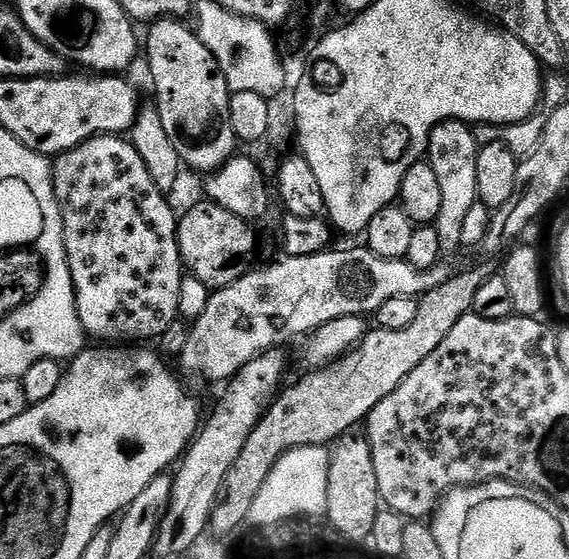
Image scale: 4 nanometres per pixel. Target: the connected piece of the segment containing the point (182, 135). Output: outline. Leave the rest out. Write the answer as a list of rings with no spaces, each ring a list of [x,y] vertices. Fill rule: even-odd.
[[[163,17],[149,24],[150,32],[144,35],[144,59],[150,66],[150,79],[154,82],[154,99],[160,121],[164,121],[164,129],[172,141],[176,153],[180,153],[183,164],[194,171],[213,173],[235,158],[236,140],[232,133],[232,121],[228,117],[228,105],[232,94],[228,81],[224,81],[224,73],[220,65],[216,65],[216,57],[208,53],[208,45],[200,41],[197,30],[185,27],[178,17]]]

